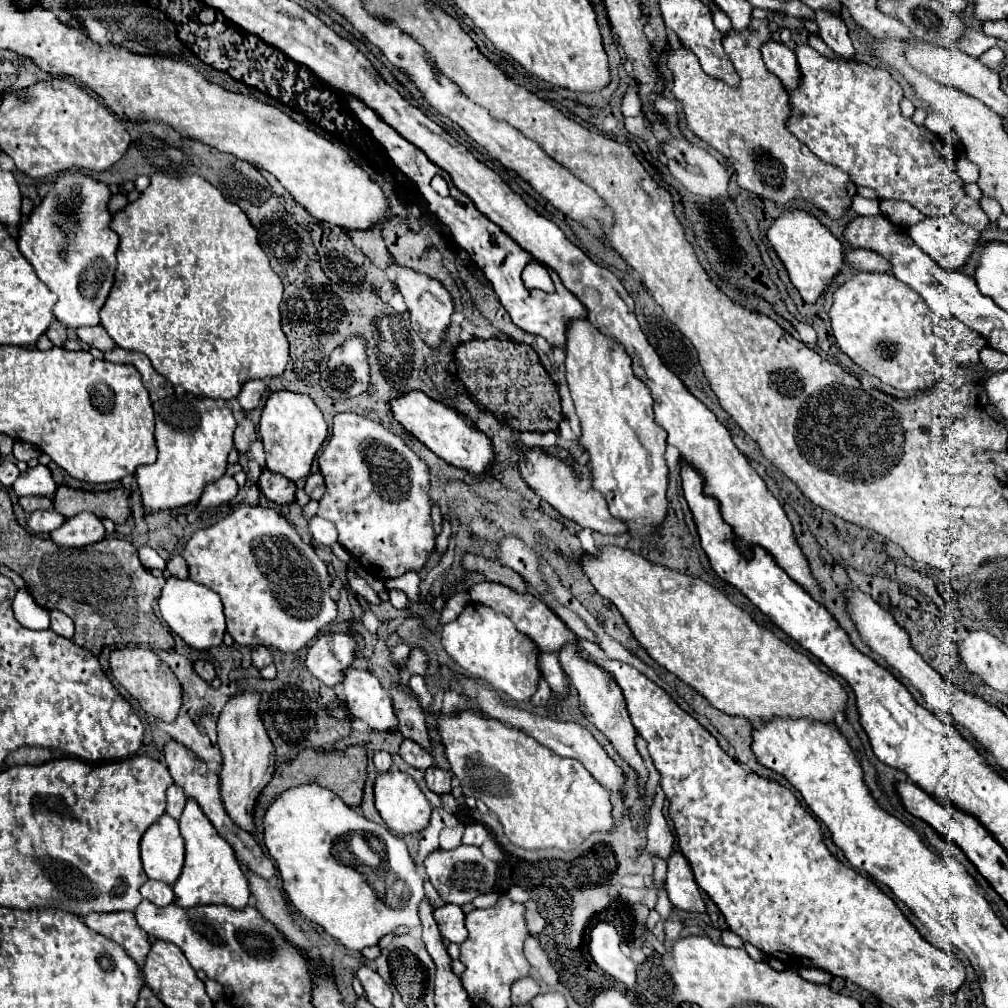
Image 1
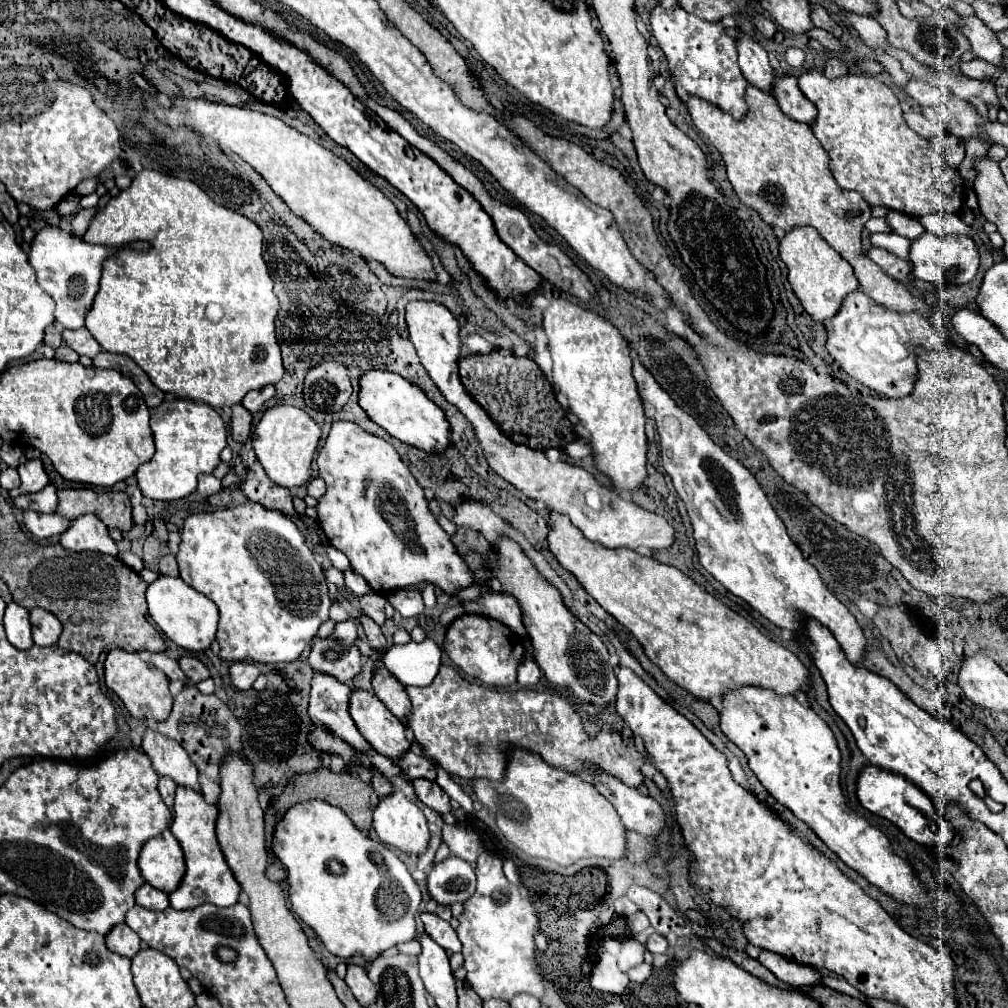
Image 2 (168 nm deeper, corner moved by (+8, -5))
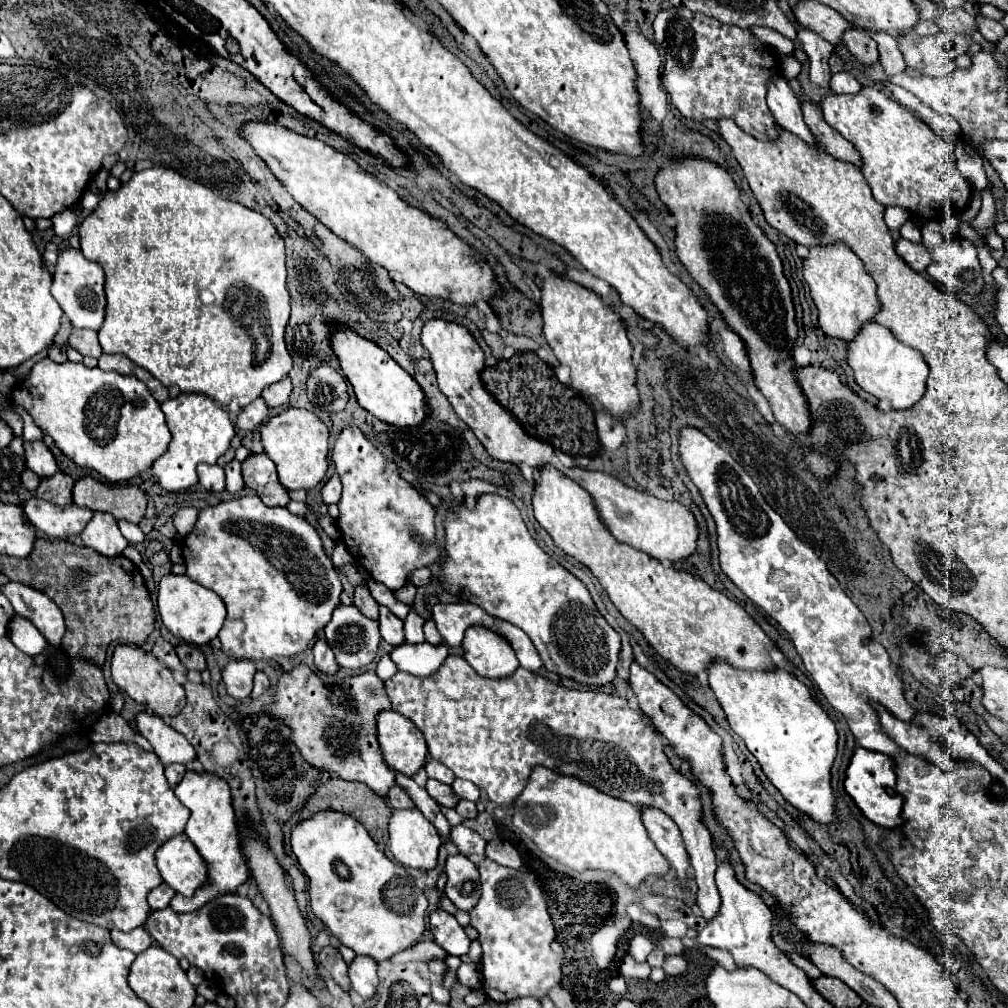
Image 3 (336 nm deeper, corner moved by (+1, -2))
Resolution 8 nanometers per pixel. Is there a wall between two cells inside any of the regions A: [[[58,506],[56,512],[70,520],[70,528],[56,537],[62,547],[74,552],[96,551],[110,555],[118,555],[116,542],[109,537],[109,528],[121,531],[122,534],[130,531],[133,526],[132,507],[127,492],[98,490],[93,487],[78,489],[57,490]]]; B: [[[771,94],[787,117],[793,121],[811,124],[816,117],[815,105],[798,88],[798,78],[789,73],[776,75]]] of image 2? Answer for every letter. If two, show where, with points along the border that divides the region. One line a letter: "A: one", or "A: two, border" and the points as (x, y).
A: two, border (71, 521), (80, 514), (91, 512), (108, 528)
B: one

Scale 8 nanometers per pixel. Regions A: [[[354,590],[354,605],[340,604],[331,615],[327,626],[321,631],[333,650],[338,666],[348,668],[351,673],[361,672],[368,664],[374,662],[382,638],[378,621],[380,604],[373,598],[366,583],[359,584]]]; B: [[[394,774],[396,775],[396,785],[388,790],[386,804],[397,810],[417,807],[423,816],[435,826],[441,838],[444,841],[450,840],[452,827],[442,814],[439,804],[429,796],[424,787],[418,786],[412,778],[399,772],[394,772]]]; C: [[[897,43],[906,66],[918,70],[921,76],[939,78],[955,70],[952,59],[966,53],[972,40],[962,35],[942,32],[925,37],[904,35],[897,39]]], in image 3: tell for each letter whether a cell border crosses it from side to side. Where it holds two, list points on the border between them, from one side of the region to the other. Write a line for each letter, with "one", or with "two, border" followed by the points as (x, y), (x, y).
A: two, border (354, 604), (365, 615), (377, 620)
B: two, border (396, 785), (398, 784), (404, 789), (416, 806)
C: one

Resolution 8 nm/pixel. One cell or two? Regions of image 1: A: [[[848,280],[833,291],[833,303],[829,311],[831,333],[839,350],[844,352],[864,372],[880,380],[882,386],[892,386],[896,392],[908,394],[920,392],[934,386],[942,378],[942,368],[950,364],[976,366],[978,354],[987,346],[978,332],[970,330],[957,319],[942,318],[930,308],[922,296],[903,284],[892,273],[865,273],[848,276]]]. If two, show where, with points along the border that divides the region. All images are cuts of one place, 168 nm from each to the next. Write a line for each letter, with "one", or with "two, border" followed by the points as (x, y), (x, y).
A: one

